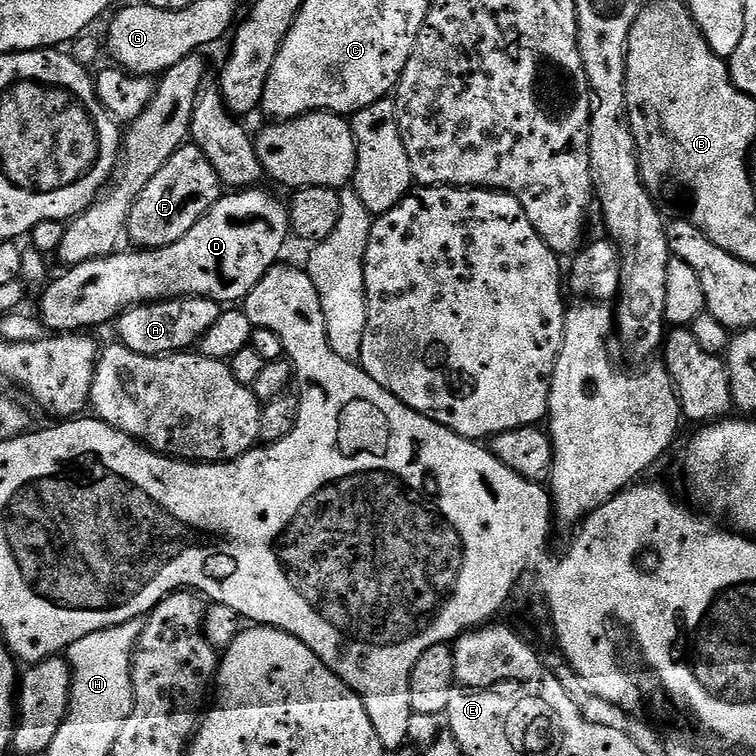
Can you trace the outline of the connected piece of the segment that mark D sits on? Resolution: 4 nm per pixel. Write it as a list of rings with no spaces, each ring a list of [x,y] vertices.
[[[263,187],[246,188],[243,190],[233,191],[231,194],[221,195],[220,201],[212,207],[201,220],[196,223],[194,230],[190,230],[190,234],[186,234],[182,238],[178,238],[178,242],[174,242],[165,248],[154,248],[151,250],[131,250],[132,252],[117,251],[111,256],[103,256],[97,260],[90,262],[82,262],[81,264],[71,265],[60,277],[53,279],[51,283],[43,289],[44,297],[40,300],[40,309],[38,315],[44,321],[45,329],[51,330],[56,334],[76,334],[81,330],[92,330],[88,328],[96,328],[99,324],[115,321],[120,313],[128,311],[130,308],[137,307],[142,304],[150,304],[153,302],[163,302],[173,298],[187,298],[190,296],[199,296],[201,300],[214,300],[221,306],[232,306],[237,302],[243,301],[245,296],[250,294],[250,290],[254,290],[254,286],[258,286],[258,282],[271,270],[277,267],[280,251],[284,248],[284,243],[290,240],[290,229],[288,227],[288,209],[285,201],[279,200],[276,196],[271,196],[268,192],[263,192]]]

